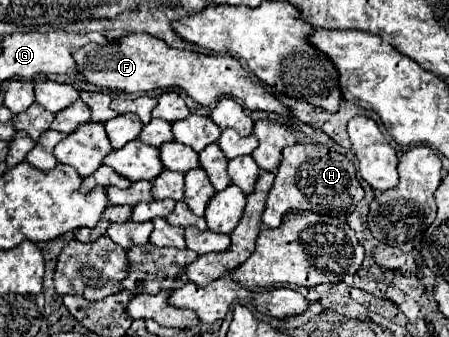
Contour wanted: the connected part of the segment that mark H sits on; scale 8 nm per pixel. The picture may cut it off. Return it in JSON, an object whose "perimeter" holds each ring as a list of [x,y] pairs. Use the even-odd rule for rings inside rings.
{"perimeter":[[[294,144],[290,148],[284,148],[282,152],[282,164],[276,170],[276,180],[266,200],[262,224],[268,228],[278,228],[282,216],[290,210],[328,212],[328,216],[346,216],[354,212],[356,204],[362,198],[364,190],[356,180],[356,168],[344,154],[334,152],[322,144]]]}

